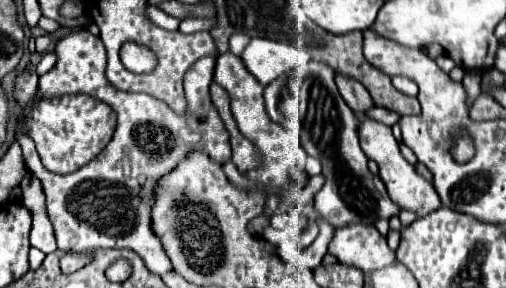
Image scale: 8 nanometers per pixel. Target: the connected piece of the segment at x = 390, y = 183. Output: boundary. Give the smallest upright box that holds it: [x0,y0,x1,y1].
[356,113,440,217]

